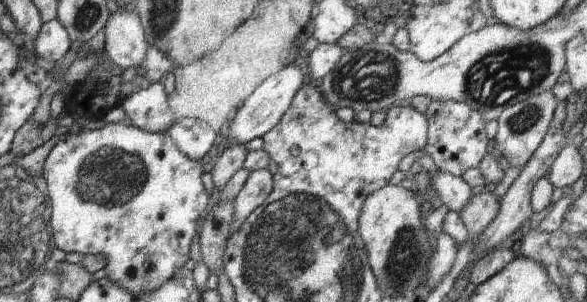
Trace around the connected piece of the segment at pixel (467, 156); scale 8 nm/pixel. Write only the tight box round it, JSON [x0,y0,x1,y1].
[423,100,488,177]

